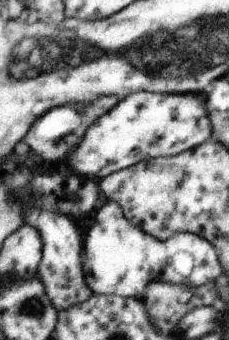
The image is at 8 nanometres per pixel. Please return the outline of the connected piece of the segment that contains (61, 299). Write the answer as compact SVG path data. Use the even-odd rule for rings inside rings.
M32 212L32 216L28 216L28 224L36 224L36 228L44 232L44 264L40 264L40 280L44 280L44 286L48 288L48 296L56 310L68 310L70 306L76 306L90 298L92 292L84 284L80 264L82 236L76 230L76 224L68 216L58 212Z

